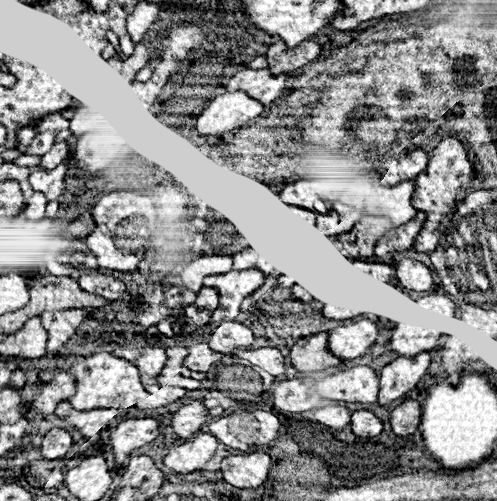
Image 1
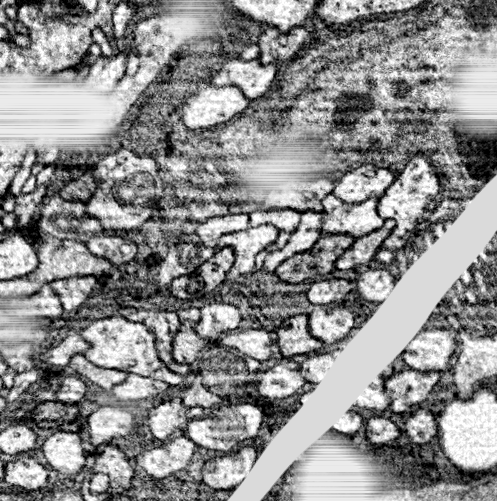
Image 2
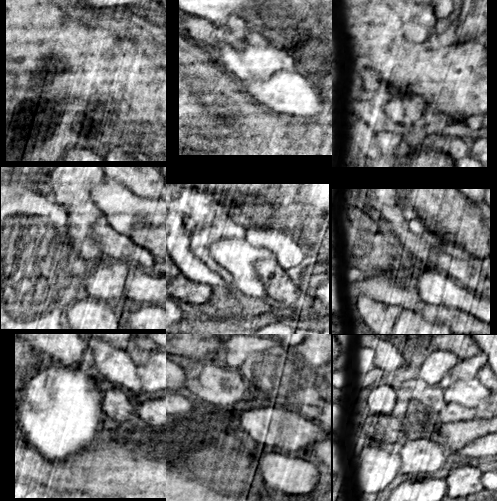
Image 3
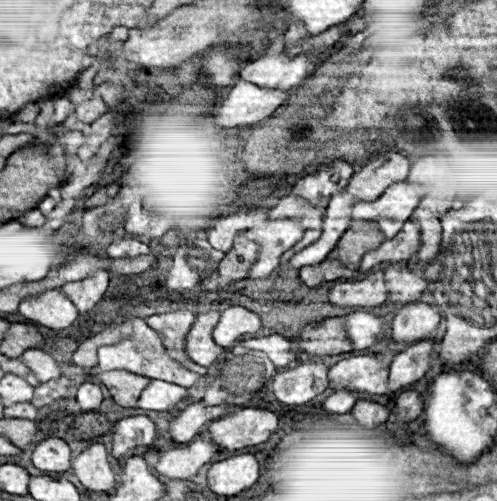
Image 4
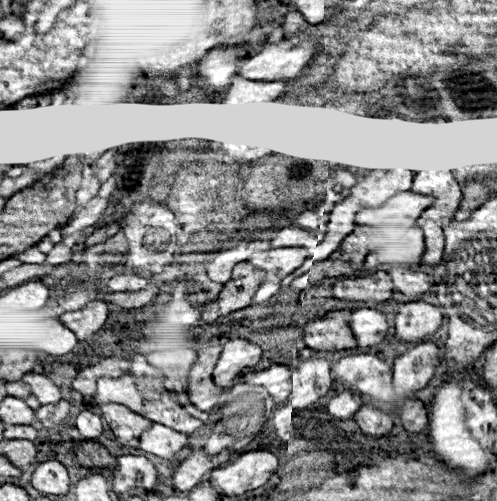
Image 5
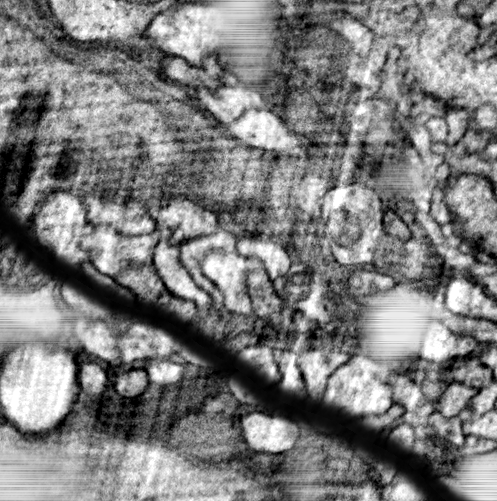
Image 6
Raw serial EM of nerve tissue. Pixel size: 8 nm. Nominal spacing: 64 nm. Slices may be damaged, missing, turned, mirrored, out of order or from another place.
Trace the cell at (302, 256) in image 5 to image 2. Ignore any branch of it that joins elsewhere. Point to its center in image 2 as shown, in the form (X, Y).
(246, 245)

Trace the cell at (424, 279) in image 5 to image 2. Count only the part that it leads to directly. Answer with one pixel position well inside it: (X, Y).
(376, 286)

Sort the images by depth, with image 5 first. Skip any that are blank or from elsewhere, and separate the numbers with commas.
5, 4, 3, 6, 1, 2

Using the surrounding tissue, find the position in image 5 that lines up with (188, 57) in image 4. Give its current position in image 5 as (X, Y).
(186, 63)

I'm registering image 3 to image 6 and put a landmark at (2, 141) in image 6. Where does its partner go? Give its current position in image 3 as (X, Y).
(21, 98)

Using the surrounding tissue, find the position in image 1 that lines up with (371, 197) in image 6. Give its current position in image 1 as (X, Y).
(106, 202)

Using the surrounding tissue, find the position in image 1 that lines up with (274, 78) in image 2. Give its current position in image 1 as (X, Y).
(281, 91)

